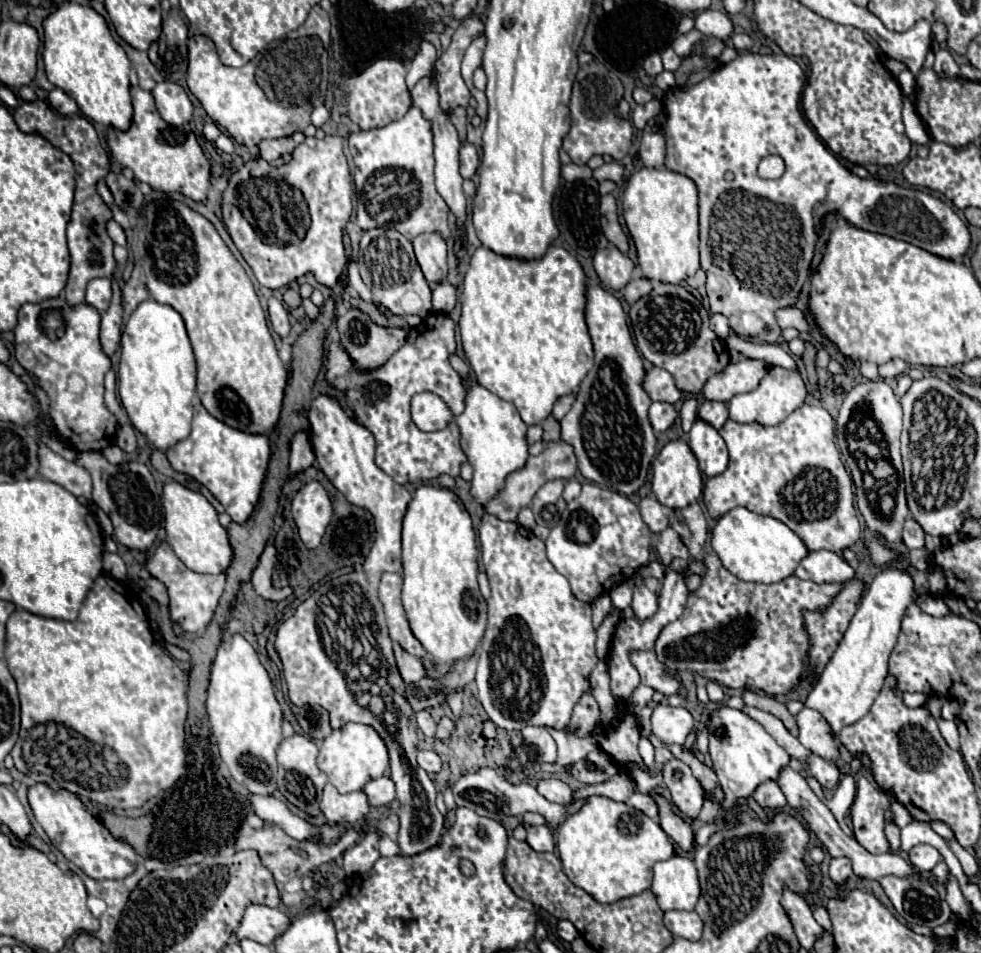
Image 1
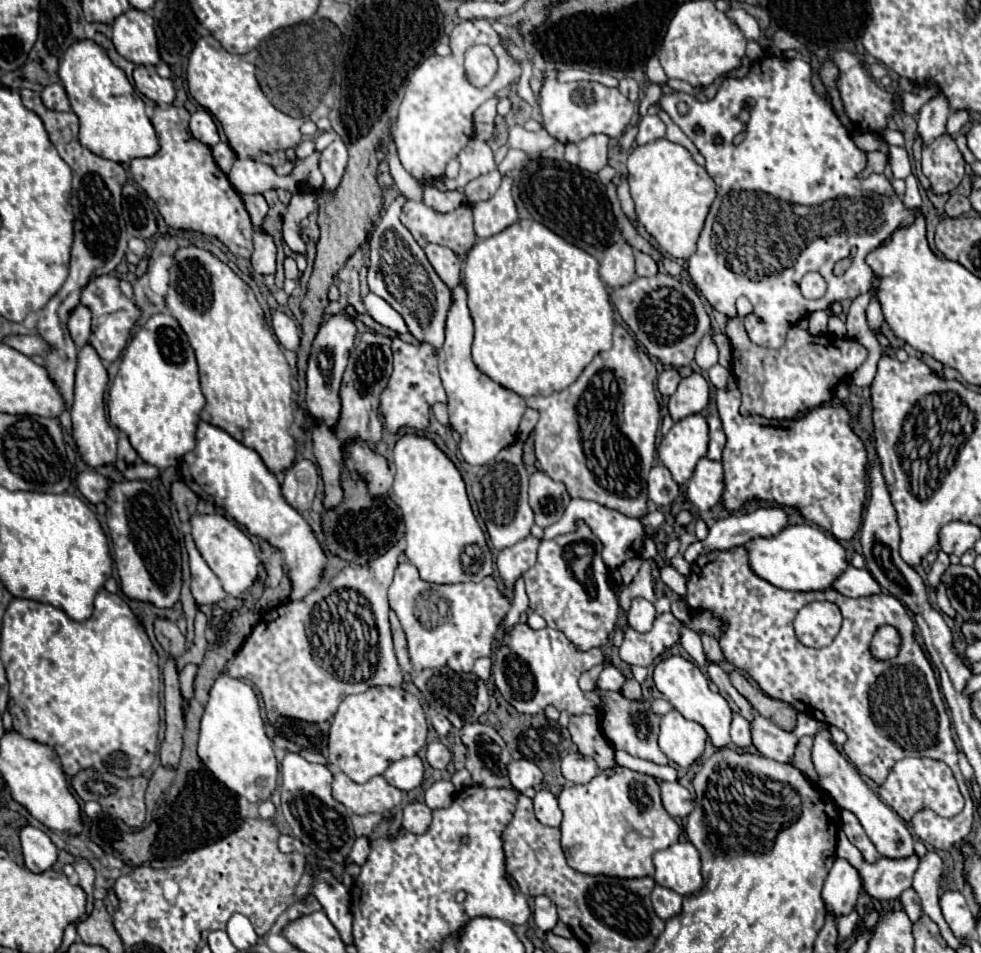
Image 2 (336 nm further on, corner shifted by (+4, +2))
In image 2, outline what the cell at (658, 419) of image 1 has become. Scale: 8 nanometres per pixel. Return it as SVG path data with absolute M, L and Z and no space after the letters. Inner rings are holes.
M665 368L661 372L661 376L659 376L657 388L659 388L659 392L663 396L673 396L675 390L677 390L677 386L679 386L679 380L681 380L681 376L679 376L679 372L675 368Z

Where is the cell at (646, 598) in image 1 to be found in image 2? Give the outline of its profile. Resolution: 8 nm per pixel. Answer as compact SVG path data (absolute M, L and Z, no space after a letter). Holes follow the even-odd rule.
M633 598L631 608L627 612L627 620L629 620L631 628L635 628L637 632L647 632L647 630L651 630L655 616L657 616L655 606L649 600Z

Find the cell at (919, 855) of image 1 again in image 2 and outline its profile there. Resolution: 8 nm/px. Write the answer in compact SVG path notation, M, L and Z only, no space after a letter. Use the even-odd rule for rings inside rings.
M839 832L839 836L837 836L837 856L849 860L859 870L867 894L877 898L877 900L895 900L903 890L911 888L913 874L917 872L917 866L919 866L917 854L911 854L909 858L879 858L875 864L869 864L863 860L861 852L847 840L847 836L843 832Z

